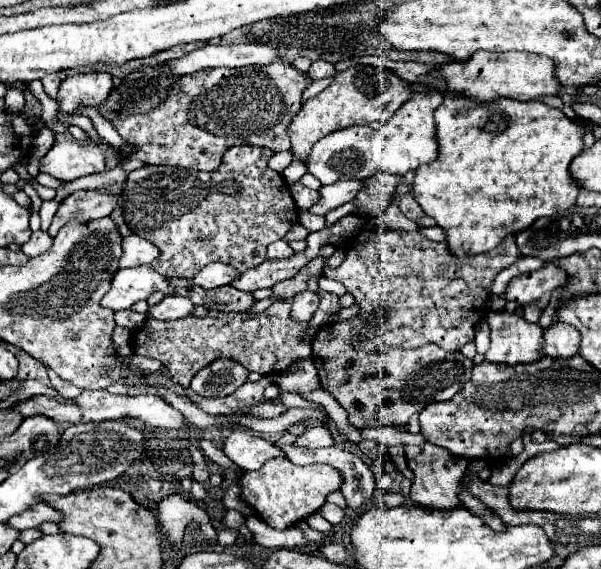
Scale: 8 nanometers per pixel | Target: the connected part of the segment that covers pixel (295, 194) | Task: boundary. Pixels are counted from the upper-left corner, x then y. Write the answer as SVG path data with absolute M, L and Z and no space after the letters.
M300 182L290 184L290 192L292 192L292 198L294 198L294 202L298 204L298 208L304 208L304 210L308 210L308 208L310 208L312 204L316 204L318 198L320 198L320 194L318 194L316 190L310 190L310 188L302 186Z

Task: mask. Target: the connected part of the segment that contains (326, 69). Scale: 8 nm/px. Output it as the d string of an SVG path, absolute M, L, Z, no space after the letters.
M324 60L312 62L312 66L310 66L310 70L308 70L308 76L310 76L312 80L318 80L318 78L330 78L330 76L334 76L334 74L336 74L334 66L332 66L330 62L324 62Z

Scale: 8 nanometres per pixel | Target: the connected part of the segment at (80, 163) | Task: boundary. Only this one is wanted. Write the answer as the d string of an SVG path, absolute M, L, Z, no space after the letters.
M58 138L48 154L40 160L40 172L60 180L72 182L80 176L98 174L104 170L104 156L110 146L100 146L92 140L86 140L82 146L76 140Z

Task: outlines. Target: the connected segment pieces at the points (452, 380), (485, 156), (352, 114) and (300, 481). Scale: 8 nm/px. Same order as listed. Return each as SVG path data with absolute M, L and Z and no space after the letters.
M352 318L322 326L312 340L312 360L318 368L322 388L348 412L356 428L378 426L376 418L382 410L390 410L394 424L404 424L430 402L450 400L470 380L474 362L460 352L446 354L434 344L414 350L390 350L384 346L374 354L356 352L352 342L356 342L358 330L362 330L362 322Z
M446 96L444 104L436 110L436 128L438 128L438 146L440 146L440 154L436 158L436 162L418 166L418 170L414 172L414 188L412 188L412 196L416 198L416 202L420 204L420 208L424 210L426 216L436 220L436 226L440 226L446 232L446 244L448 244L448 252L452 256L458 258L466 258L470 254L484 254L492 248L496 248L508 234L516 234L526 230L530 224L534 224L538 218L542 216L552 216L556 212L564 212L568 208L572 208L576 204L576 196L578 196L578 186L574 184L572 176L570 176L570 162L576 158L578 152L582 152L584 148L584 128L580 128L574 120L570 120L568 116L564 116L562 110L558 108L550 108L538 100L530 100L530 102L520 102L520 100L508 100L508 98L498 98L494 102L474 102L468 98L454 98L454 96Z
M350 66L348 70L338 72L324 92L302 104L300 112L292 118L290 126L286 128L292 142L294 158L298 162L306 162L312 152L312 146L320 138L336 130L348 126L362 126L370 122L388 122L394 112L410 98L410 94L412 90L408 88L408 84L390 70L380 70L376 66Z
M286 458L268 460L258 472L246 472L242 476L242 500L250 504L258 518L276 530L294 526L296 522L318 512L330 492L340 486L340 474L326 464L296 466Z

